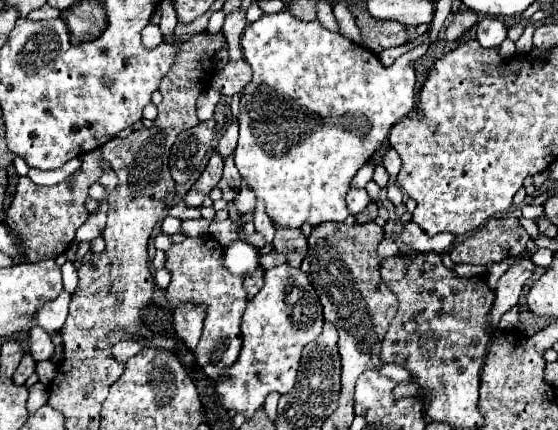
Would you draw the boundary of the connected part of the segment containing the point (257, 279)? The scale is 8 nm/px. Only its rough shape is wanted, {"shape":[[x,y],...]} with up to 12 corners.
{"shape":[[264,270],[244,278],[248,300],[262,288]]}

